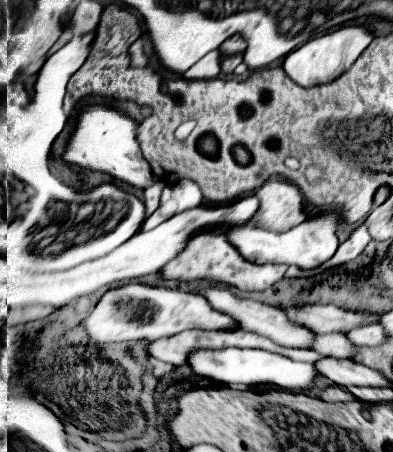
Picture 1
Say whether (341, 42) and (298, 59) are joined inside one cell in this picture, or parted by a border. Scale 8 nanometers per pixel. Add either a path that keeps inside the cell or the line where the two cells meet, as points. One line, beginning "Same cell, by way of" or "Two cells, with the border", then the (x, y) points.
Same cell, by way of (317, 59)

